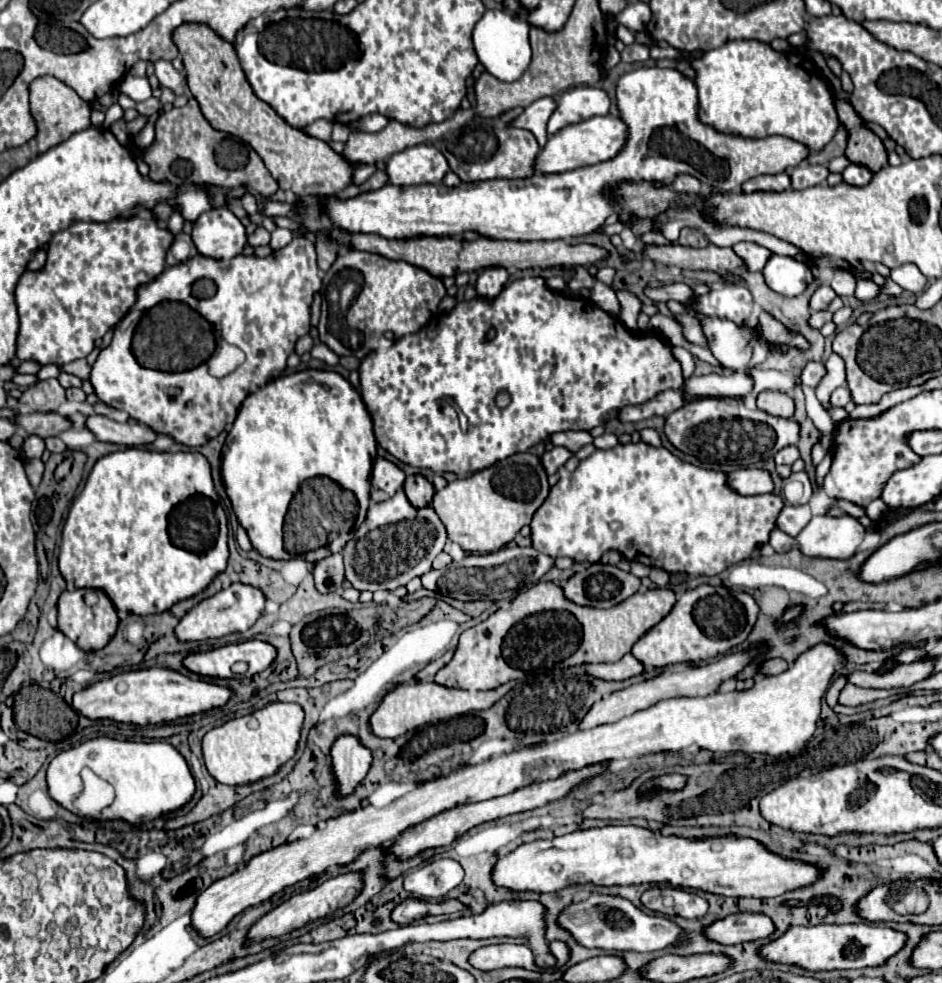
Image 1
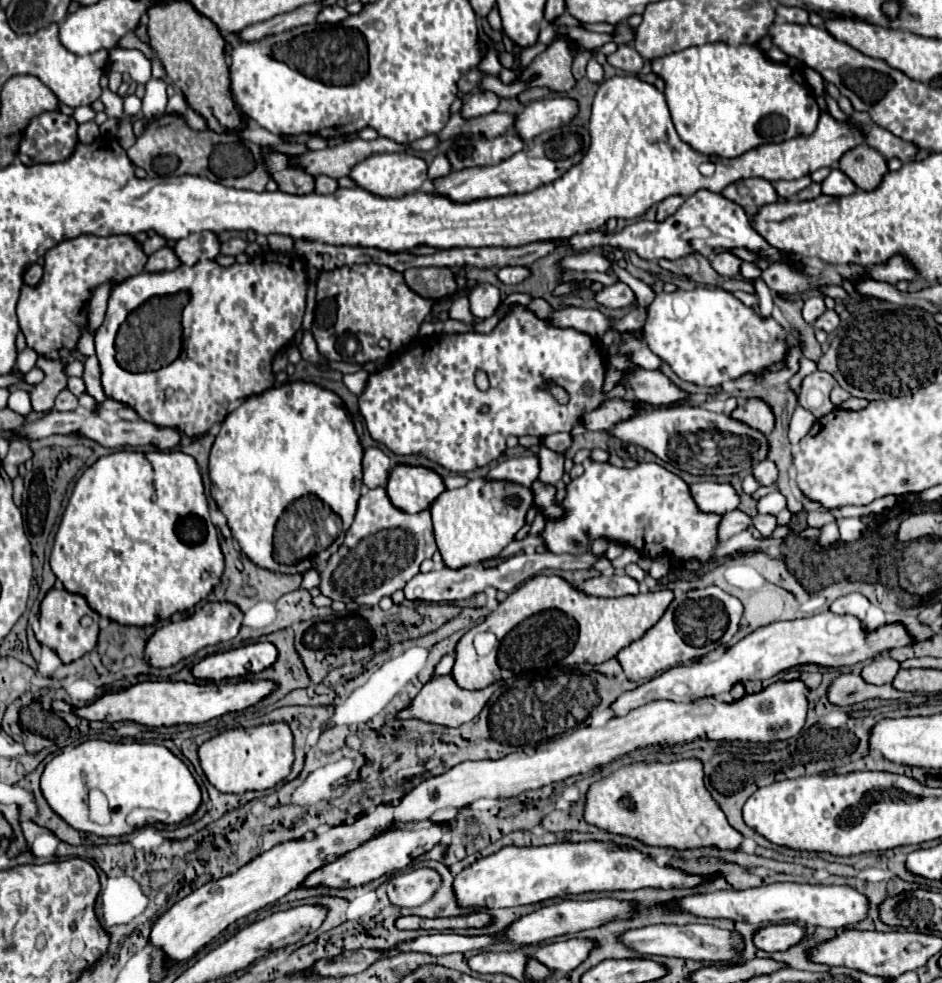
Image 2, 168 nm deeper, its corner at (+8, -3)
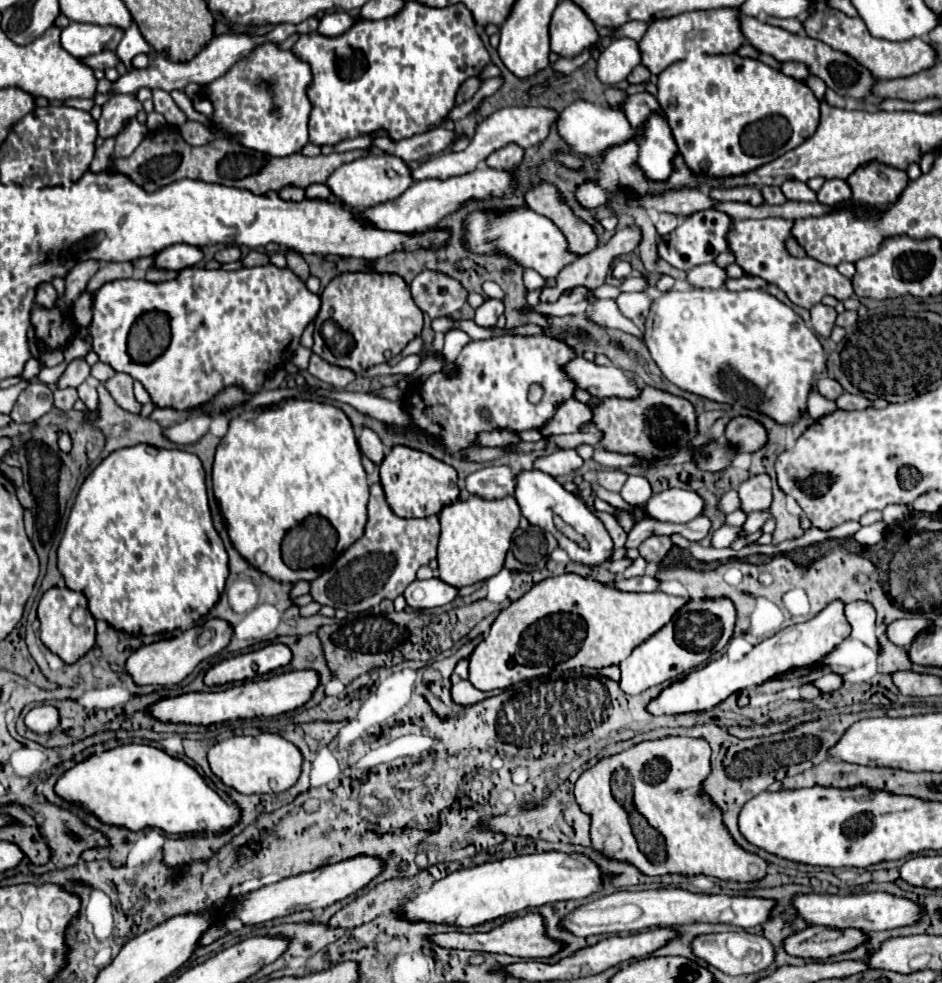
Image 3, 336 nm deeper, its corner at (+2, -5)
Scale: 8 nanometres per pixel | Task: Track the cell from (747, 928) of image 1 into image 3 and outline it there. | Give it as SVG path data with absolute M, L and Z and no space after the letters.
M806 926L802 932L794 932L784 938L784 950L800 958L830 958L840 952L848 952L862 944L866 934L860 930L840 930L828 926Z

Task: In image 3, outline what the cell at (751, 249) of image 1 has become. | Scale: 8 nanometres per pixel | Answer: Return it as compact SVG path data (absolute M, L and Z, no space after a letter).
M710 262L708 266L696 266L696 270L692 270L688 274L688 282L694 288L720 288L724 286L724 282L728 280L726 270L720 268L716 262Z

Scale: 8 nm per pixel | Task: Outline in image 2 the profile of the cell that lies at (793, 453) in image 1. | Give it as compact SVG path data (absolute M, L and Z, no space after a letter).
M762 460L752 468L752 476L756 478L756 482L760 486L774 486L776 478L778 478L778 470L774 466L774 462L770 460Z

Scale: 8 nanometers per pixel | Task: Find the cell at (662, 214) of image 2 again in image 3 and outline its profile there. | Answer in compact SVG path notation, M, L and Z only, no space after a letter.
M662 212L660 220L656 222L656 230L658 230L660 236L672 232L676 226L678 226L678 216L676 214L668 214L668 212Z

